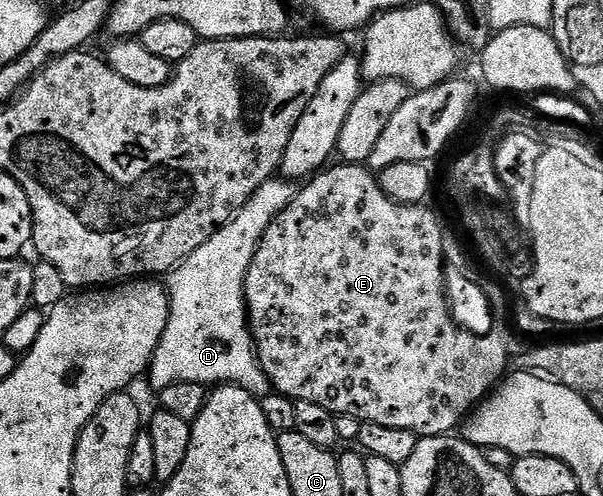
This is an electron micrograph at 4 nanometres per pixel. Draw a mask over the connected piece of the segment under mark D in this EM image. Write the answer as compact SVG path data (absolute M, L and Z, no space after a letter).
M282 177L268 179L221 230L201 245L201 249L170 272L171 312L149 368L155 389L193 381L240 387L260 401L272 394L271 378L261 369L255 355L255 340L251 338L247 322L243 290L259 242L271 222L290 205L295 192L296 188Z

